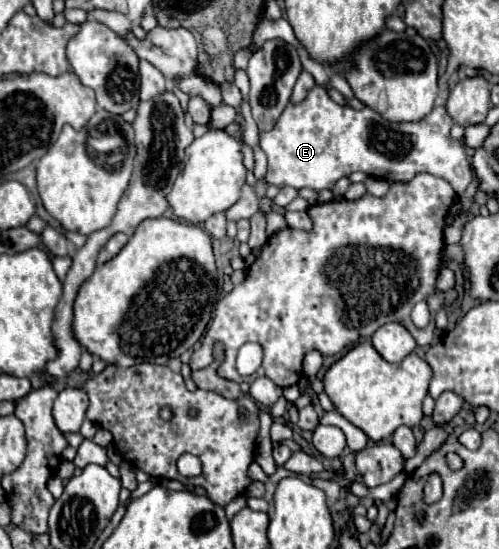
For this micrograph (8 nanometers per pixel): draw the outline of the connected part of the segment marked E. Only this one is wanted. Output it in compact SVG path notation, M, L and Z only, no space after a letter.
M316 85L302 103L298 105L290 103L284 109L272 131L260 133L260 147L268 157L266 181L276 187L292 185L294 189L308 187L318 191L318 189L332 189L340 177L346 177L354 171L362 171L370 177L380 177L389 182L408 182L418 173L432 173L436 177L446 179L452 185L456 197L462 197L474 173L462 143L450 135L452 123L454 121L448 115L446 107L434 107L434 111L418 123L392 123L380 117L370 107L362 111L356 111L352 107L342 107L328 97L324 87Z

